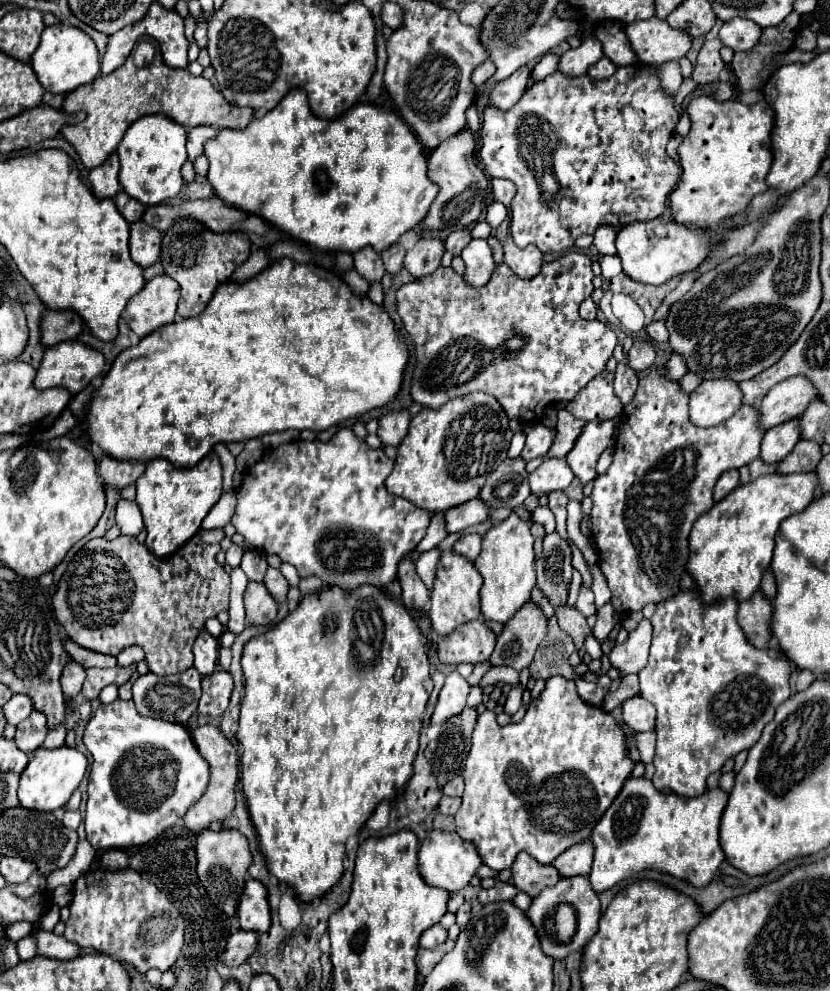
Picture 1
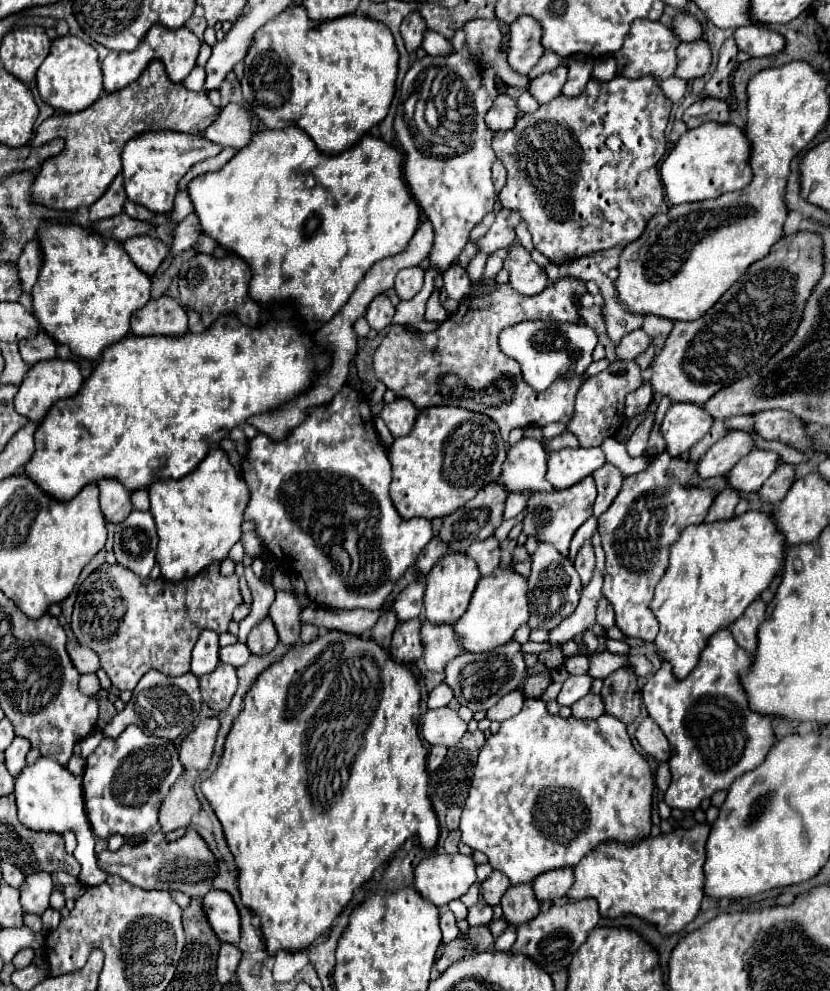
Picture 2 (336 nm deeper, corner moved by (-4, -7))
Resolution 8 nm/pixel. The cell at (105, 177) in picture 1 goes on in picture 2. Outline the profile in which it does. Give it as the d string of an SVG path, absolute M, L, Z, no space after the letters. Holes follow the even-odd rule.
M119 174L111 182L111 186L107 188L107 192L91 206L91 214L89 214L91 222L99 222L103 218L113 218L113 216L121 214L125 200L127 200L127 194L123 190L123 176Z

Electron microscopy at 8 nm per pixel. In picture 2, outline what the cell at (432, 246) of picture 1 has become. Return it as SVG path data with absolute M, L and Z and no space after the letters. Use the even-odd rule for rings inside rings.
M413 266L413 268L403 268L397 278L395 278L395 290L397 290L397 296L401 300L409 300L413 298L421 286L423 286L423 276L425 276L425 270L419 268L419 266Z

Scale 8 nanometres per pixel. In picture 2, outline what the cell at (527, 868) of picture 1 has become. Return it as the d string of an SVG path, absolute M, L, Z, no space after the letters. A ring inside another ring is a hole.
M517 884L509 886L509 890L501 898L503 916L509 924L525 924L541 910L541 902L533 894L533 884Z

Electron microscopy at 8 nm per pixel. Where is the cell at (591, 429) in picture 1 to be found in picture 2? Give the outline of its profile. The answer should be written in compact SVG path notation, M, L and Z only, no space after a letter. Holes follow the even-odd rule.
M593 476L583 478L581 482L573 484L567 490L555 490L553 494L545 492L535 492L533 498L527 504L527 512L523 518L523 532L527 536L537 536L543 542L553 544L561 554L569 554L569 542L575 530L593 514L593 500L597 496ZM545 510L549 512L549 520L545 520Z

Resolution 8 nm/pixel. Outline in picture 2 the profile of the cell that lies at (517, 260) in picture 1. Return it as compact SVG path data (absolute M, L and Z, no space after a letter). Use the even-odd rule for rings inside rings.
M513 244L509 248L503 268L509 272L511 286L523 296L535 296L537 292L545 290L549 282L545 270L533 262L531 254L521 244Z

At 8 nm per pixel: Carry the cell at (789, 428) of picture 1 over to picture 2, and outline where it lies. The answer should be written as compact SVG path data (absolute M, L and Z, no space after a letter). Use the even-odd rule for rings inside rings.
M753 448L731 470L731 486L739 492L757 492L763 482L777 470L779 456L769 450Z

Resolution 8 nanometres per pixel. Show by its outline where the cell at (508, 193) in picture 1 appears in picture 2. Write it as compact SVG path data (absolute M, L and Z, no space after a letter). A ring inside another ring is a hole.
M495 160L495 164L493 164L493 186L495 186L495 192L497 192L497 194L499 194L501 188L505 186L505 178L507 178L507 174L505 174L503 164L501 164L499 160Z

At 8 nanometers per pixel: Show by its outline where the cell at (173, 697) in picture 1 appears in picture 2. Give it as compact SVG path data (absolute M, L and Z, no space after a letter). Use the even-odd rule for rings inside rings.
M149 670L135 686L133 698L125 704L121 712L115 714L115 718L105 726L103 734L115 738L125 730L125 726L135 724L147 736L177 740L185 730L187 732L191 730L191 726L199 718L199 712L201 712L201 690L199 690L199 678L195 674L187 672L183 676L173 678L161 672Z

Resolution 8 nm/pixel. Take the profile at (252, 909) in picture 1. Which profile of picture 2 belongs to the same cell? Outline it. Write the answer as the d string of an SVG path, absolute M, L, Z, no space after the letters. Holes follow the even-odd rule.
M211 890L203 898L203 906L207 912L209 924L219 936L219 940L229 944L239 944L241 918L231 894L225 890Z

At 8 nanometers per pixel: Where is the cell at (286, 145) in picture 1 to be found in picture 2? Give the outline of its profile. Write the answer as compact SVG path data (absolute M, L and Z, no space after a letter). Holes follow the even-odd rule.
M289 126L285 130L263 130L253 134L249 146L245 146L241 152L237 152L219 172L207 172L207 174L199 174L197 178L193 178L189 182L189 196L193 200L195 206L195 214L199 216L201 222L201 230L205 234L209 234L211 238L215 238L223 248L233 250L237 256L241 256L253 270L253 282L249 284L249 294L261 302L273 302L273 300L297 300L297 312L299 318L303 322L307 322L305 326L309 330L317 330L321 324L329 322L337 310L341 310L341 306L351 298L351 294L355 292L357 284L363 280L363 274L379 260L393 256L401 250L405 250L407 242L411 242L417 226L419 226L419 204L415 204L413 194L407 188L407 182L403 182L403 154L387 144L381 138L373 138L371 134L363 136L357 144L353 144L349 150L343 150L341 154L325 154L321 150L317 150L317 146L313 144L313 140L309 138L309 134L305 134L301 128L297 126Z

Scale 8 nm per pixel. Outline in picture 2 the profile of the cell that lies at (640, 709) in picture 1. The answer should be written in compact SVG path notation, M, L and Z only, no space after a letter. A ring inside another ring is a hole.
M645 716L641 720L641 724L639 724L637 732L635 732L635 738L637 738L639 746L647 754L651 754L655 760L661 762L661 760L669 758L669 742L667 742L663 730L657 724L653 724L653 720L649 716Z

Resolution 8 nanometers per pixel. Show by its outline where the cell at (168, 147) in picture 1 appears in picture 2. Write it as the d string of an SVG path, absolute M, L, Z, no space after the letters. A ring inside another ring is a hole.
M147 132L131 138L123 148L123 186L127 198L149 208L155 214L167 214L173 210L173 200L177 194L179 180L189 172L189 168L205 158L217 156L221 146L191 134L177 132Z

